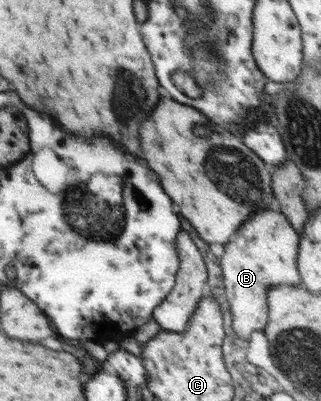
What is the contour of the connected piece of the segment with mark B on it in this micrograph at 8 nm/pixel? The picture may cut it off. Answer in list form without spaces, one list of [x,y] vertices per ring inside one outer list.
[[[276,209],[256,211],[246,223],[242,223],[242,231],[236,233],[238,235],[229,239],[230,243],[223,245],[219,266],[231,311],[231,328],[238,337],[248,341],[252,331],[262,330],[267,324],[267,289],[300,284],[299,271],[296,271],[296,243],[299,241],[296,230],[292,231],[292,225],[285,215],[276,213]]]

